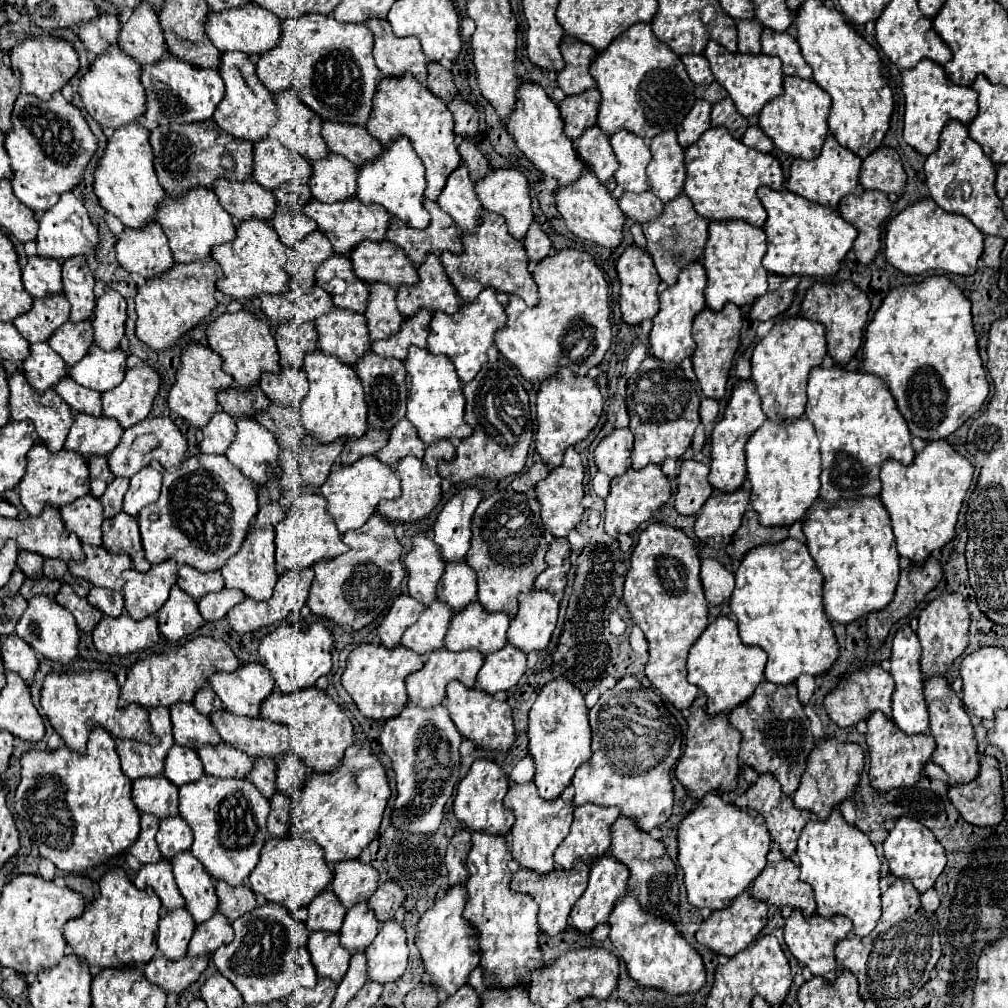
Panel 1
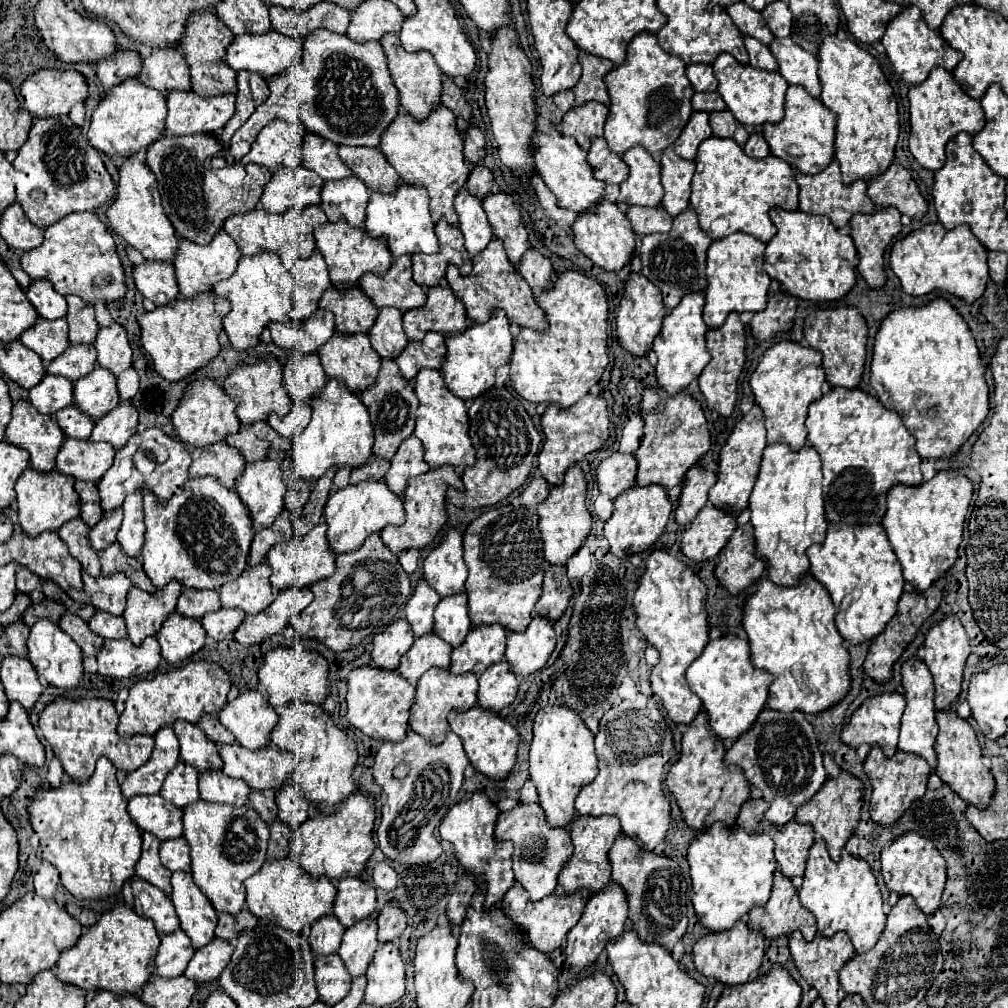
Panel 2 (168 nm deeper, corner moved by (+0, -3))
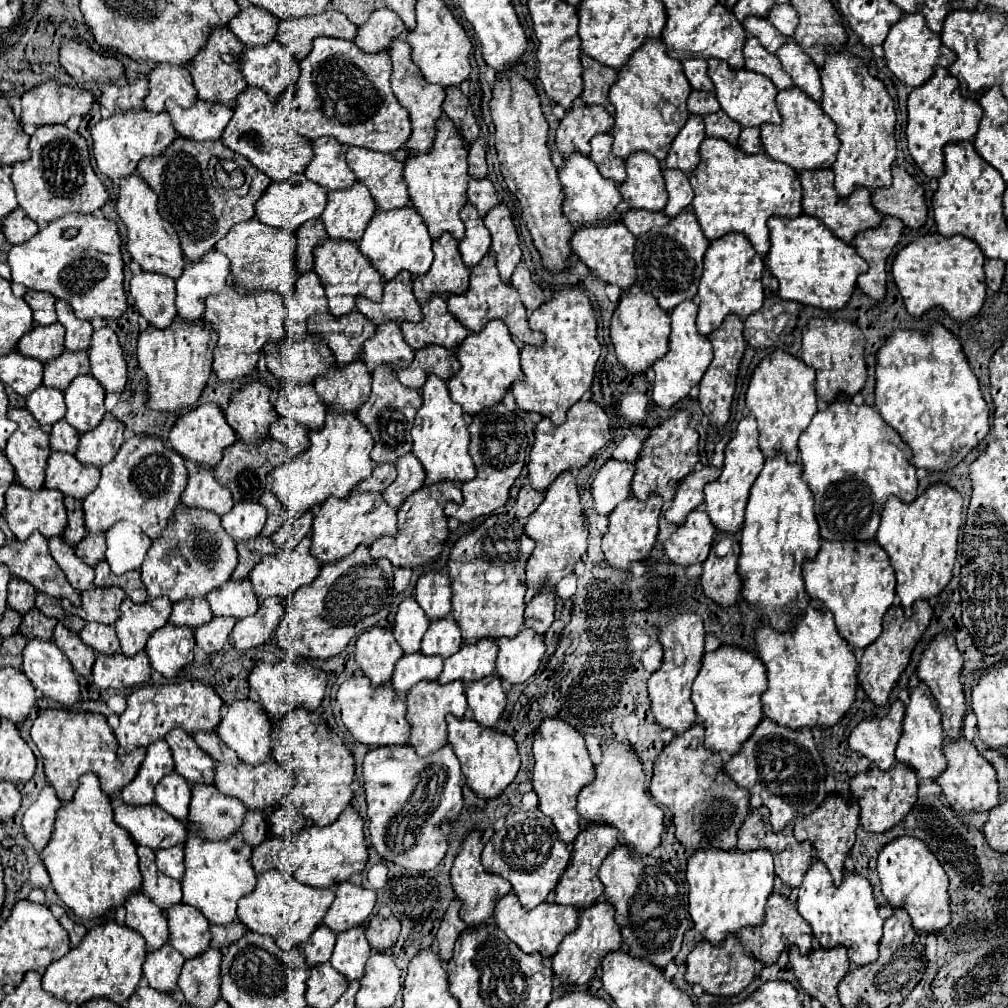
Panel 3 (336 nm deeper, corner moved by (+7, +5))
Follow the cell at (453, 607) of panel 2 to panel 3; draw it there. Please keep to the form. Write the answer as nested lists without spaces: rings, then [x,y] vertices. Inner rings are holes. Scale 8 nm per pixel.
[[[445,616],[441,620],[431,620],[421,642],[421,652],[449,658],[459,650],[461,642],[463,638],[459,636],[459,624],[455,624],[451,616]]]

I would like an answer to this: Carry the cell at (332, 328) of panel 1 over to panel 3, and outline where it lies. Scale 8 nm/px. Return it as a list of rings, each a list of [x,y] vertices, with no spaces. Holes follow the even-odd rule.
[[[361,358],[345,366],[335,364],[327,376],[315,380],[315,390],[333,410],[355,412],[371,392],[371,372]]]

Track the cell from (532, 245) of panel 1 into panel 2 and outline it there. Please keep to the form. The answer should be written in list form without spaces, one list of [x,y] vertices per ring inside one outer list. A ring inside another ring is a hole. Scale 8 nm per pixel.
[[[530,248],[524,256],[524,260],[518,264],[518,272],[520,276],[528,282],[532,294],[540,294],[544,290],[552,288],[552,264],[548,258],[544,258],[538,250]]]

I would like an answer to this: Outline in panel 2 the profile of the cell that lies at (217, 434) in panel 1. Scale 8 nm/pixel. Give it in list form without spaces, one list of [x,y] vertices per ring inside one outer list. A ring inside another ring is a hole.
[[[214,444],[212,448],[202,450],[202,454],[192,462],[188,474],[190,478],[202,478],[202,476],[214,476],[218,482],[228,488],[230,492],[236,492],[236,480],[244,472],[244,460],[226,444]]]

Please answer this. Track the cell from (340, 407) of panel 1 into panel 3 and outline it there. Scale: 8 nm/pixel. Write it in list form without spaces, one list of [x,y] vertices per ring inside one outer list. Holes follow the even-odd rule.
[[[325,412],[323,428],[309,432],[309,448],[299,456],[283,462],[269,476],[271,490],[279,496],[283,506],[293,510],[295,514],[303,514],[311,510],[315,504],[325,502],[329,496],[345,498],[349,490],[363,478],[371,476],[373,460],[369,452],[373,448],[371,432],[367,432],[365,424],[353,412]]]

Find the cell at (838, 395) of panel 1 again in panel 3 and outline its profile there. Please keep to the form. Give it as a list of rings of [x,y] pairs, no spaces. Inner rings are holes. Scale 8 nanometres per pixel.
[[[837,394],[833,402],[815,412],[799,438],[799,452],[825,540],[875,540],[885,500],[895,494],[903,502],[911,502],[917,496],[911,448],[899,440],[899,432],[877,410],[867,404],[857,406],[845,394]]]

